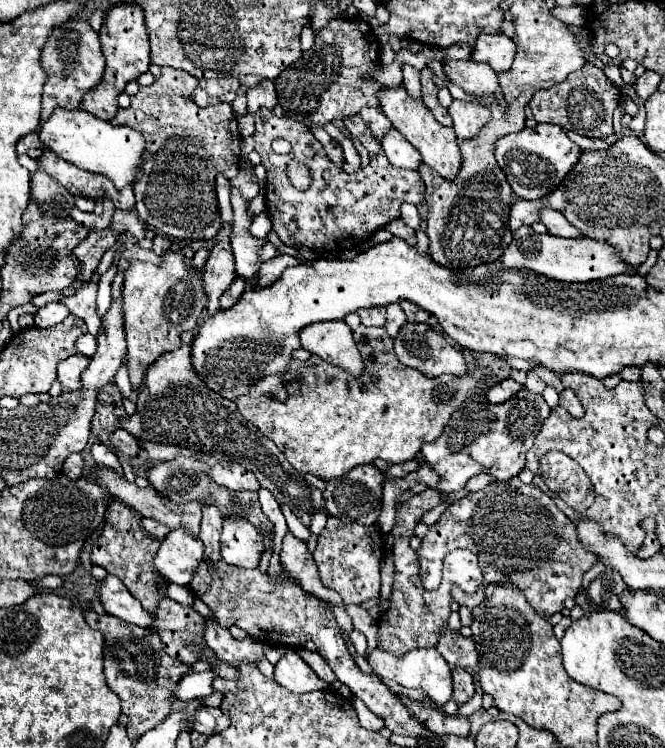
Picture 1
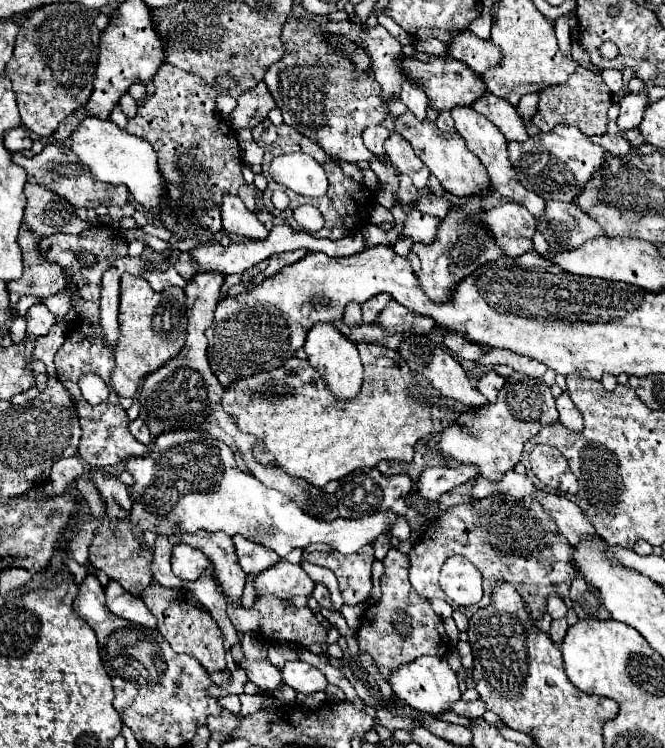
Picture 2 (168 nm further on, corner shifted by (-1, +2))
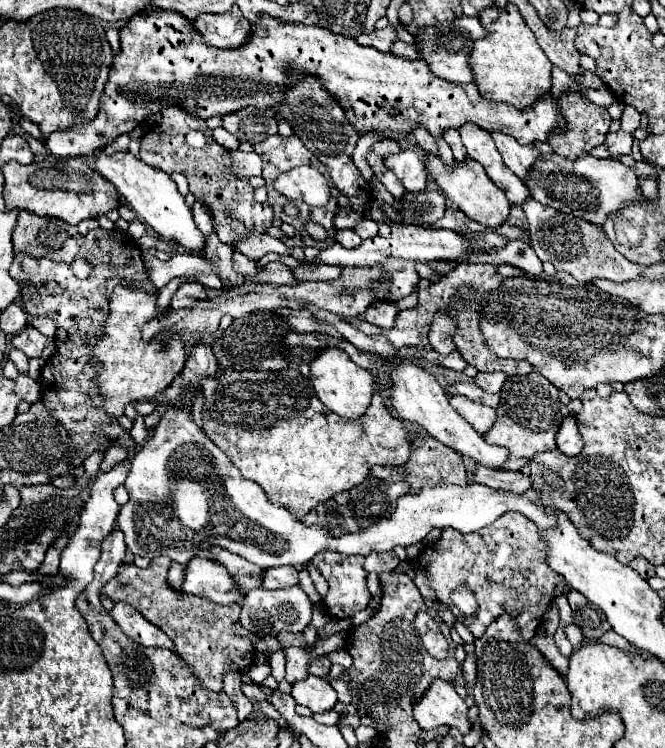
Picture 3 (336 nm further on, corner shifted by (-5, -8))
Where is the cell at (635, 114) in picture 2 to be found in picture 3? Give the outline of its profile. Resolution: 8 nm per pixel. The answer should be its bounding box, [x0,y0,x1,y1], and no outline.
[605,131,633,159]

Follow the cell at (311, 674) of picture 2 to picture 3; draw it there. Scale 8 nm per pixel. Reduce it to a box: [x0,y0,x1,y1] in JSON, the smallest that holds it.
[291,675,337,713]

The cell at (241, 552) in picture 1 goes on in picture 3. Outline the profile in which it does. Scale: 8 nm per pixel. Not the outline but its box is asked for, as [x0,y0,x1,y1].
[263,567,299,589]

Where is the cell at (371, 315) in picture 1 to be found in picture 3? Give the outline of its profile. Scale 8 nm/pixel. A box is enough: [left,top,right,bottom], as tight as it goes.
[365,303,399,329]

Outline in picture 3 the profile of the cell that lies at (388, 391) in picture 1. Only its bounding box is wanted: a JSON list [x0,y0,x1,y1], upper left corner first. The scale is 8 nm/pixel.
[201,367,411,521]

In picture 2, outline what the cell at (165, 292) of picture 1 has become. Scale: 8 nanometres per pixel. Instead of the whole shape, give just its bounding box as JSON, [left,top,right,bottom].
[111,273,187,397]

